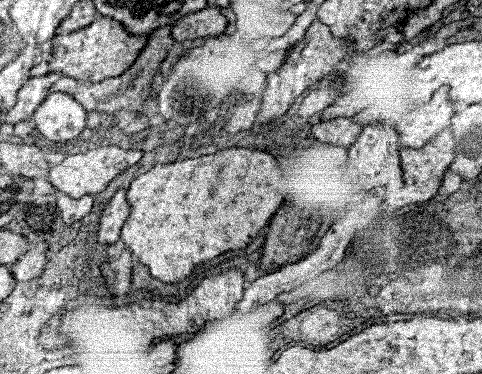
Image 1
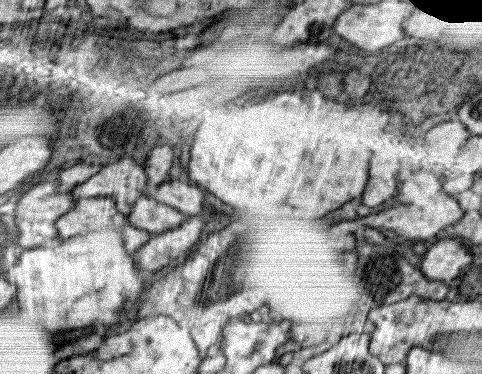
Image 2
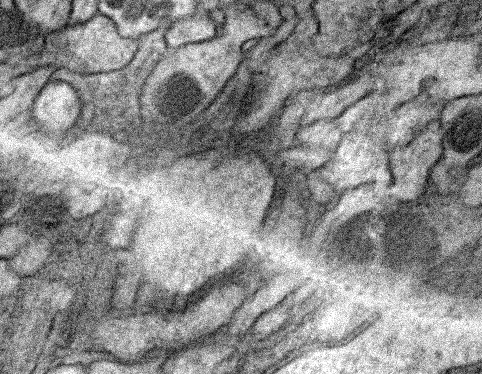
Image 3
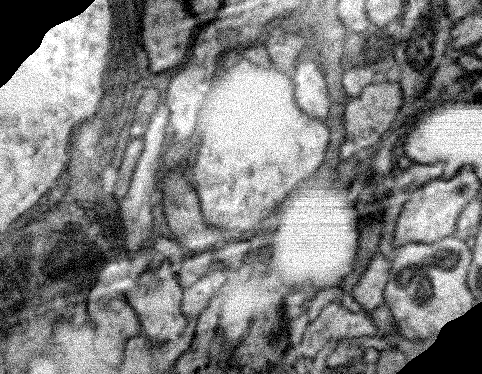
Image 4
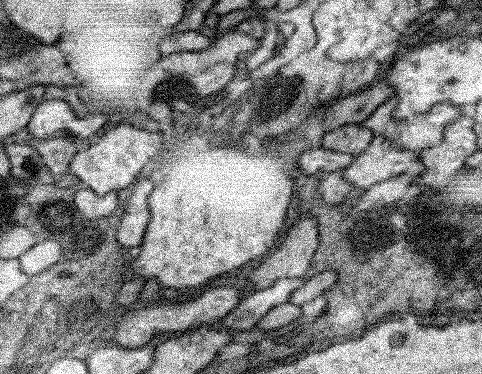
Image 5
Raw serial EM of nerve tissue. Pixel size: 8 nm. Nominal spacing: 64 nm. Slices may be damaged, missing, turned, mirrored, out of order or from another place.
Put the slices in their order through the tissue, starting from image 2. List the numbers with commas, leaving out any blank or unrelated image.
2, 5, 3, 1, 4

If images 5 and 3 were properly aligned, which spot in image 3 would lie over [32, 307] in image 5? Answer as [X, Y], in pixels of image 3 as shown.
[25, 310]

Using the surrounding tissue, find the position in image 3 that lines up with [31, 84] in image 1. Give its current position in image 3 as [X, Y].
[32, 71]

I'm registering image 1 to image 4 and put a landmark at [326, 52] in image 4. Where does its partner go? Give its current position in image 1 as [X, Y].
[88, 241]

